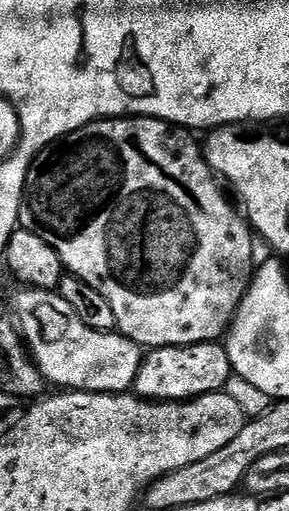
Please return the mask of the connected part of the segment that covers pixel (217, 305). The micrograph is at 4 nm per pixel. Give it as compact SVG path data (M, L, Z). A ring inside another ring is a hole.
M121 117L119 119L99 119L97 123L86 125L66 138L46 148L32 162L26 177L24 196L20 202L20 227L30 233L36 233L58 253L65 268L77 275L86 285L98 289L106 301L110 301L110 309L114 309L116 331L134 341L142 349L157 347L185 347L191 343L211 343L219 340L232 325L237 309L248 292L248 284L254 274L252 263L253 232L246 222L245 216L232 208L233 200L220 192L221 184L212 167L204 159L203 146L196 143L197 136L187 127L177 127L161 119L143 117Z

